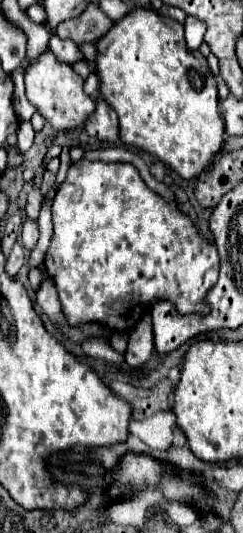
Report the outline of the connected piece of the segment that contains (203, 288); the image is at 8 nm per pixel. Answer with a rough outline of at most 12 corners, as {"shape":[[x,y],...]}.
{"shape":[[77,161],[43,263],[69,325],[207,315],[217,247],[133,163]]}

